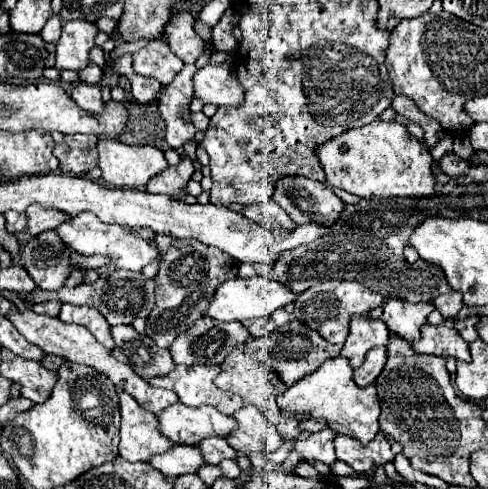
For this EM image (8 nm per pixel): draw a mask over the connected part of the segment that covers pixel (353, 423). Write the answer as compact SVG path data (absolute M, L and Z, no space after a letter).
M336 357L336 361L326 361L316 373L288 387L282 395L278 395L278 407L292 413L308 413L310 417L324 417L328 419L328 427L332 431L354 437L362 445L370 443L380 431L380 403L376 397L376 387L356 387L352 379L352 367L344 357Z

